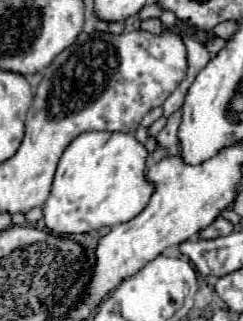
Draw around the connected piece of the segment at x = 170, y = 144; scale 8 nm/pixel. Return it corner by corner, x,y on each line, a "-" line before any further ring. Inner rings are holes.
177,110
173,116
167,118
165,128
157,134
157,144
161,148
165,148
169,156
177,156
179,154
179,146
177,146
177,128
179,128
179,122
181,122
181,112

